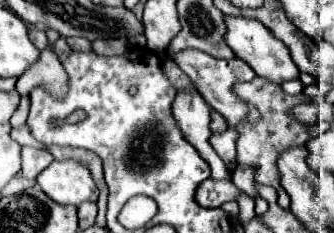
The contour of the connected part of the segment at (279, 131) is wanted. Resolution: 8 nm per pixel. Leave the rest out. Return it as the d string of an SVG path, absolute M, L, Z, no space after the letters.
M255 78L253 82L237 84L235 94L241 96L243 100L249 102L249 118L239 126L239 140L237 140L237 162L255 168L255 180L267 186L273 186L279 194L279 204L287 210L291 200L283 186L279 184L279 174L277 174L277 160L279 154L289 146L303 146L313 136L314 133L309 131L309 127L302 125L299 120L291 116L291 108L303 102L311 102L313 98L305 94L285 94L279 84L271 84L269 80Z

